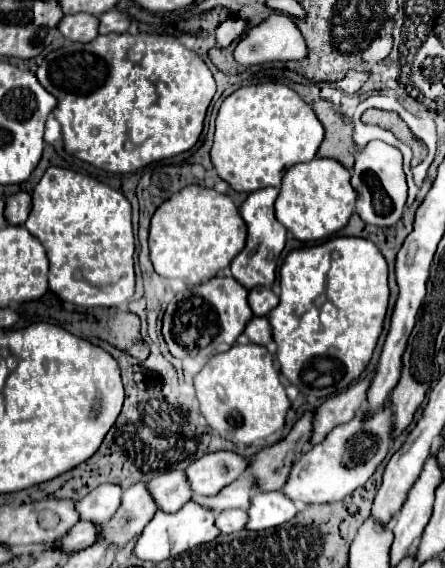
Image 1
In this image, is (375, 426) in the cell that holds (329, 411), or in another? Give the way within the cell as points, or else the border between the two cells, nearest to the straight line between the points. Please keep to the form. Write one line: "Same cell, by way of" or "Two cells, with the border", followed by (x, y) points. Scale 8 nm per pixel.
Two cells, with the border (308, 448), (323, 443), (325, 438), (332, 432), (332, 429), (335, 429), (338, 425), (349, 423), (354, 418), (354, 415), (359, 410), (362, 410)

